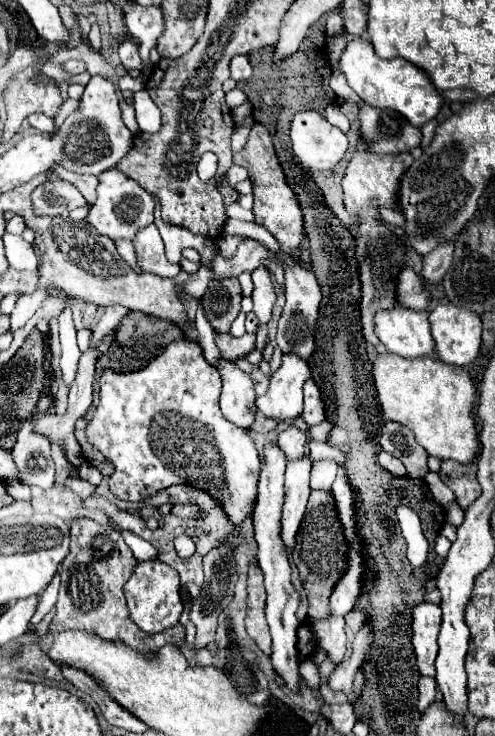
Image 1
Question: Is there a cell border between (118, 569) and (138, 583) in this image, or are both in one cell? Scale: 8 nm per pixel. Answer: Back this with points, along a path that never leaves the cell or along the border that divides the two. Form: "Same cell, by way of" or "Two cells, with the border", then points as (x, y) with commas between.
Two cells, with the border (137, 563), (133, 575), (124, 587), (124, 595), (133, 622), (142, 631), (154, 634), (177, 627), (181, 623)

